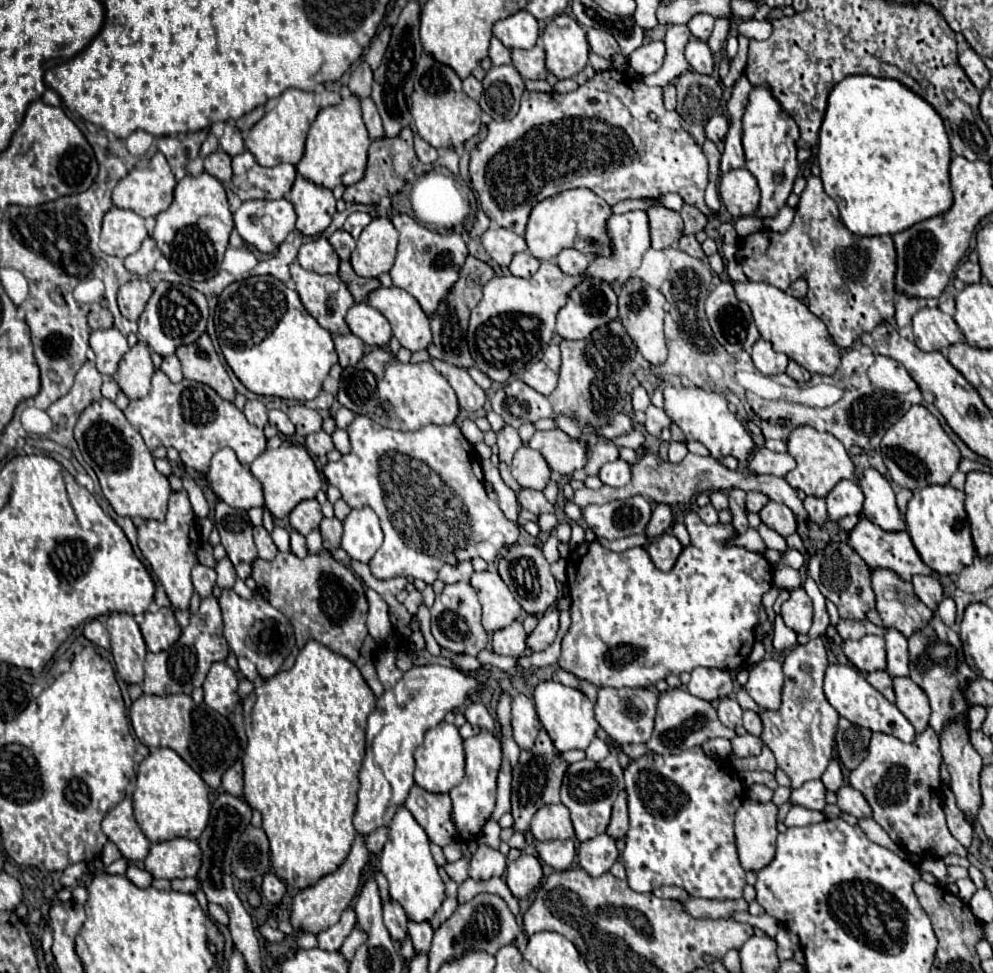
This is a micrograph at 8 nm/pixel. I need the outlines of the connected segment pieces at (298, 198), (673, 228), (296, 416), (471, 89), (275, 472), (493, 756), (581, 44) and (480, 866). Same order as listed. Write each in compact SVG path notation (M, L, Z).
M302 175L296 177L288 199L298 215L298 231L310 237L320 235L330 225L332 215L336 213L336 199L332 191L306 181Z
M654 205L646 213L650 221L650 241L654 249L666 249L682 237L684 223L680 213L666 209L662 205Z
M292 405L288 409L288 417L296 427L296 435L300 437L306 437L322 429L322 415L316 409L310 409L306 405Z
M466 77L466 79L462 79L462 89L470 95L470 97L474 97L474 101L478 101L480 99L480 95L482 95L482 83L474 77Z
M284 441L278 449L266 449L262 455L258 455L254 459L254 463L250 465L250 471L262 483L266 507L270 509L270 513L276 519L286 517L300 501L314 499L322 487L320 473L308 453L308 449L304 445L298 445L292 441Z
M482 731L470 739L464 741L466 749L466 775L462 783L458 783L454 789L450 789L450 799L452 799L452 817L454 817L454 827L458 829L458 839L468 843L474 841L476 835L480 835L482 827L490 819L490 813L494 811L494 797L496 797L496 775L502 763L502 751L500 743L494 735L488 731Z
M570 15L554 17L542 33L546 69L558 79L578 75L588 63L588 41L584 29Z
M478 843L478 849L470 863L470 877L472 879L490 879L490 877L502 877L506 871L506 857L492 849L486 843Z

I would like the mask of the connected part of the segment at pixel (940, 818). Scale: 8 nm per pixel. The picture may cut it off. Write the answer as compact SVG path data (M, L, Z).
M930 727L922 735L918 735L918 741L914 743L902 743L900 739L888 733L874 733L866 759L860 763L858 769L850 773L850 785L858 789L870 803L874 811L872 815L874 821L890 835L894 843L898 843L906 851L916 853L920 857L930 857L930 855L946 857L950 853L966 857L968 851L950 835L946 827L946 815L942 811L942 795L940 795L940 765L942 765L942 755L940 755L938 735Z

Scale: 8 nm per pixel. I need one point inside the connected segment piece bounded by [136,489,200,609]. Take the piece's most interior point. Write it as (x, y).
(170, 546)

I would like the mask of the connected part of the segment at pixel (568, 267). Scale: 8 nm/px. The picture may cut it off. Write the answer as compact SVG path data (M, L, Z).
M562 249L562 253L556 257L556 263L564 273L580 275L588 267L590 259L584 253L578 253L578 249Z

